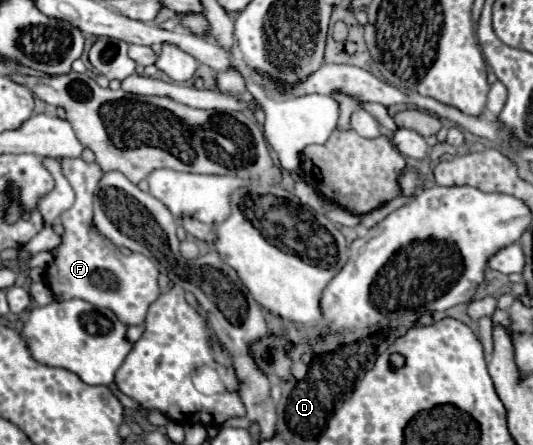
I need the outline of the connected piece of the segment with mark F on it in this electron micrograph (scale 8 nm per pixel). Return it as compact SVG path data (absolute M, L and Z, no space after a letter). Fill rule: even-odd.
M62 159L62 171L76 191L74 205L62 213L60 221L64 225L62 243L56 249L54 261L46 271L46 279L54 281L50 285L54 299L84 299L96 307L112 309L124 325L142 325L150 303L160 295L158 289L158 269L142 253L122 255L116 247L108 243L106 237L92 223L92 197L94 187L102 177L102 169L96 163L86 163L78 159Z

